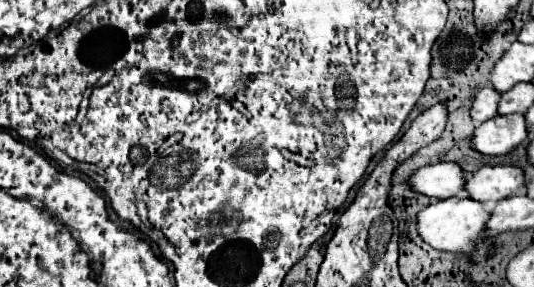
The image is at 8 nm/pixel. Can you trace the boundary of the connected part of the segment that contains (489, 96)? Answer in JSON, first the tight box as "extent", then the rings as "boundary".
{"extent":[473,87,501,125],"boundary":[[[485,87],[481,89],[481,93],[477,93],[477,97],[473,97],[473,121],[477,125],[485,123],[489,117],[497,115],[497,105],[501,101],[501,93],[493,87]]]}

